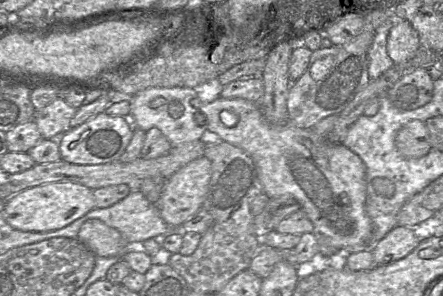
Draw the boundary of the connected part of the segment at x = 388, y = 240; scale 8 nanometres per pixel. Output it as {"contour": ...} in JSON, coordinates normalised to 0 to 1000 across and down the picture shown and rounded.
{"contour":[[[894,760],[840,831],[847,895],[871,895],[912,872],[950,811],[930,770]]]}

